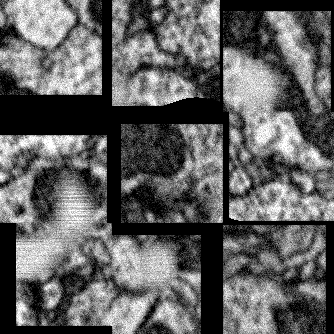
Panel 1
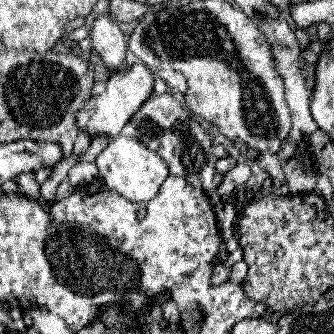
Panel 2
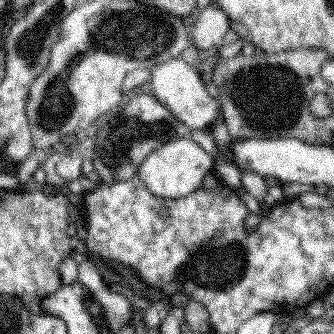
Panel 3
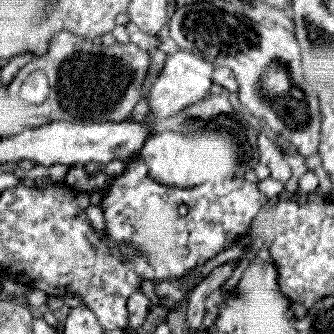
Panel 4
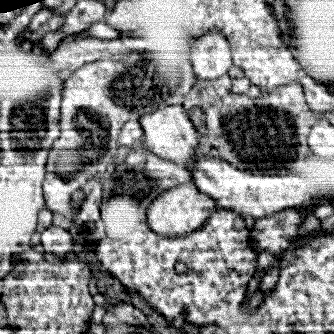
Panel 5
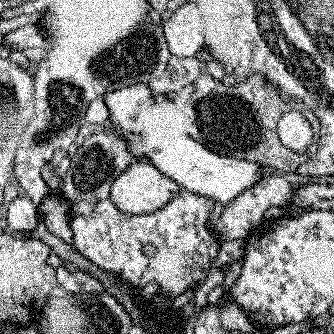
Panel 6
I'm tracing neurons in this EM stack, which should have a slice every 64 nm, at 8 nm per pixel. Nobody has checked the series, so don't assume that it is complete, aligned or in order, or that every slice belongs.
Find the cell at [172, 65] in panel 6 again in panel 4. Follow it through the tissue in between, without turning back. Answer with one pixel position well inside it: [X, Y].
[150, 42]

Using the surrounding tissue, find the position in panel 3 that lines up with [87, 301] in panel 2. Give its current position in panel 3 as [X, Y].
[216, 303]

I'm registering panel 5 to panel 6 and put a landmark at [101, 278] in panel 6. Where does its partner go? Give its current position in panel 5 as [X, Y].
[137, 299]

